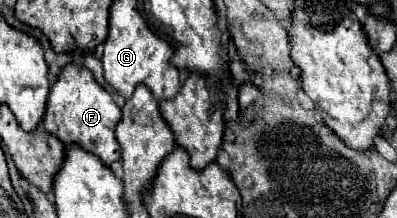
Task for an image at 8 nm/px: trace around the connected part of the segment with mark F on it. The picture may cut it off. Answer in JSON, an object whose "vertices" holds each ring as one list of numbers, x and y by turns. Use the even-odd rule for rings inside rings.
{"vertices":[[70,63,60,71,54,85,50,87,42,125,48,133,56,135,64,145,76,143,82,149,98,155,104,161,104,165,110,165,116,159,120,159,120,143,114,135,120,117,120,107,112,101,110,93,96,83,94,75,86,67]]}

